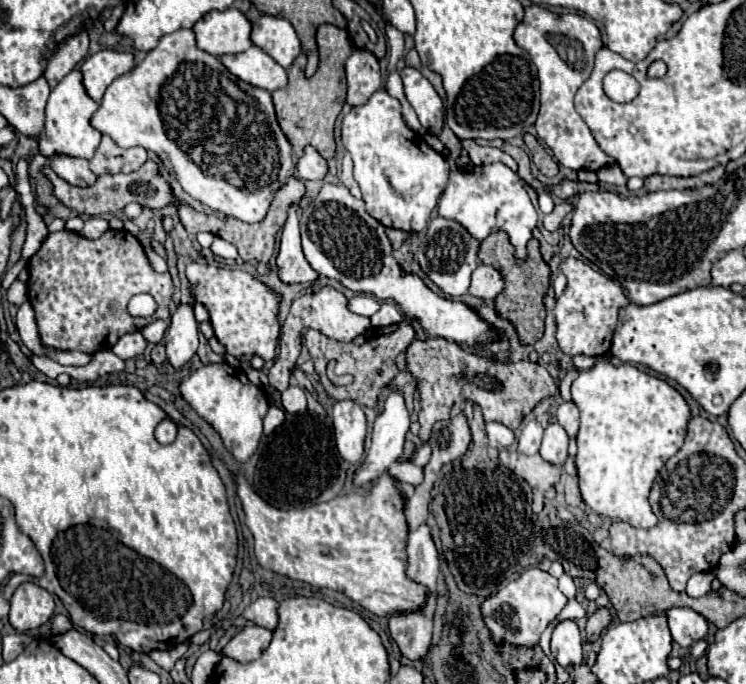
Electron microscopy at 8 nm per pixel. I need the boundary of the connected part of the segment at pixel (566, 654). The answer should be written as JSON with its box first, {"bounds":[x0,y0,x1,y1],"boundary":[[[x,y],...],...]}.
{"bounds":[550,620,582,668],"boundary":[[[564,620],[554,628],[550,654],[562,668],[578,666],[582,662],[582,636],[572,620]]]}

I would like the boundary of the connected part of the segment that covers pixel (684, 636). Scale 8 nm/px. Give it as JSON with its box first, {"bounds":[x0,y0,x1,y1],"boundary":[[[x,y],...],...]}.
{"bounds":[666,608,708,648],"boundary":[[[670,608],[666,614],[668,614],[668,626],[672,632],[672,638],[680,646],[688,648],[694,642],[706,638],[708,622],[698,612],[690,608]]]}

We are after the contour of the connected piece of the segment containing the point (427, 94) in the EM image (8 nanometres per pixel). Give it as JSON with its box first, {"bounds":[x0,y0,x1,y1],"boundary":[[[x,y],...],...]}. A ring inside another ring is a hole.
{"bounds":[400,68,444,134],"boundary":[[[404,68],[400,72],[404,80],[404,90],[406,98],[416,110],[420,124],[430,132],[430,134],[440,134],[444,126],[444,106],[432,84],[414,68]]]}

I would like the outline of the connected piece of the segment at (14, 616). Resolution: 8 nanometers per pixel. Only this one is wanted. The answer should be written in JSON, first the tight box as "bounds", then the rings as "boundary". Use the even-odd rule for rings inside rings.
{"bounds":[10,582,54,632],"boundary":[[[24,582],[16,588],[10,608],[10,624],[18,632],[40,628],[54,616],[54,598],[48,590]]]}

